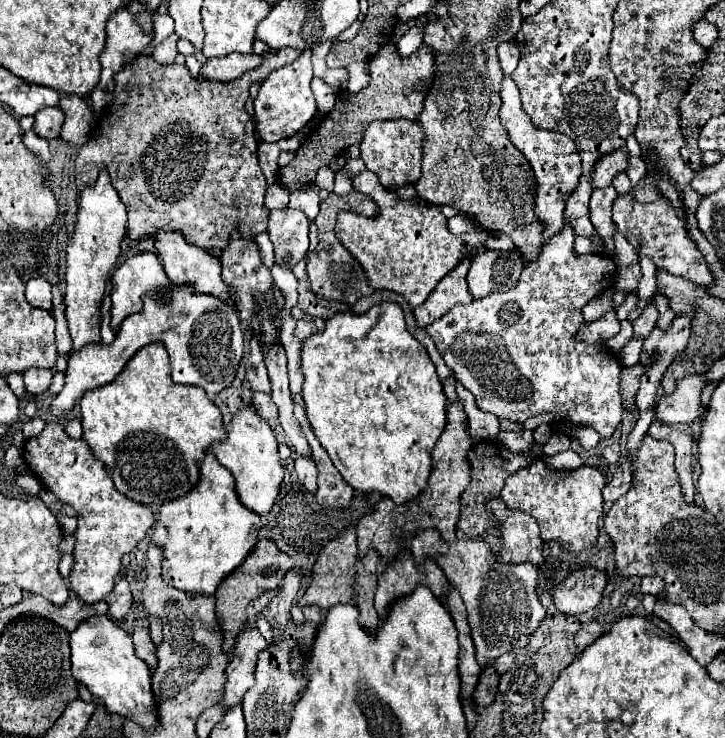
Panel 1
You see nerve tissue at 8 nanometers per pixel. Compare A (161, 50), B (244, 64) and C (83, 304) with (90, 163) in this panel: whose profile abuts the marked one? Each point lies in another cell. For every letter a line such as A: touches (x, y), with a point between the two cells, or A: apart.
A: touches (159, 61)
B: touches (236, 78)
C: touches (115, 190)

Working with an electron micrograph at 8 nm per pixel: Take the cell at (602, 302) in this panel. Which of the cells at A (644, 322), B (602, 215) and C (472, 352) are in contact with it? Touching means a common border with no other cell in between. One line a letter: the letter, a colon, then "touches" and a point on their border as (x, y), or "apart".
A: apart
B: apart
C: touches (591, 300)

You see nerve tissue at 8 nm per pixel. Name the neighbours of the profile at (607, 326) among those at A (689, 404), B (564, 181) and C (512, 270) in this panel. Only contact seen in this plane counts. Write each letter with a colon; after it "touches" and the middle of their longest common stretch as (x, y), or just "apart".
A: apart
B: apart
C: apart

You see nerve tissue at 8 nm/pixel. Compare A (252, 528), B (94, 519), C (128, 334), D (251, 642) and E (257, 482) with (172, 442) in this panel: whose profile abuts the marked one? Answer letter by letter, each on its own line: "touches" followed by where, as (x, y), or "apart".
A: touches (194, 486)
B: touches (110, 476)
C: touches (170, 371)
D: apart
E: touches (219, 440)

